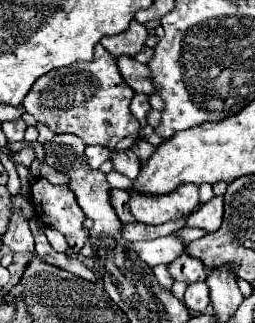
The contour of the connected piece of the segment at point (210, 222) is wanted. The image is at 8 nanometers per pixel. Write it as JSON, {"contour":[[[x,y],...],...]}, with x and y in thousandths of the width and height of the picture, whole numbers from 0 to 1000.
{"contour":[[[843,607],[835,619],[804,625],[733,675],[733,700],[796,706],[804,718],[843,718],[867,700],[875,675],[875,607]]]}

